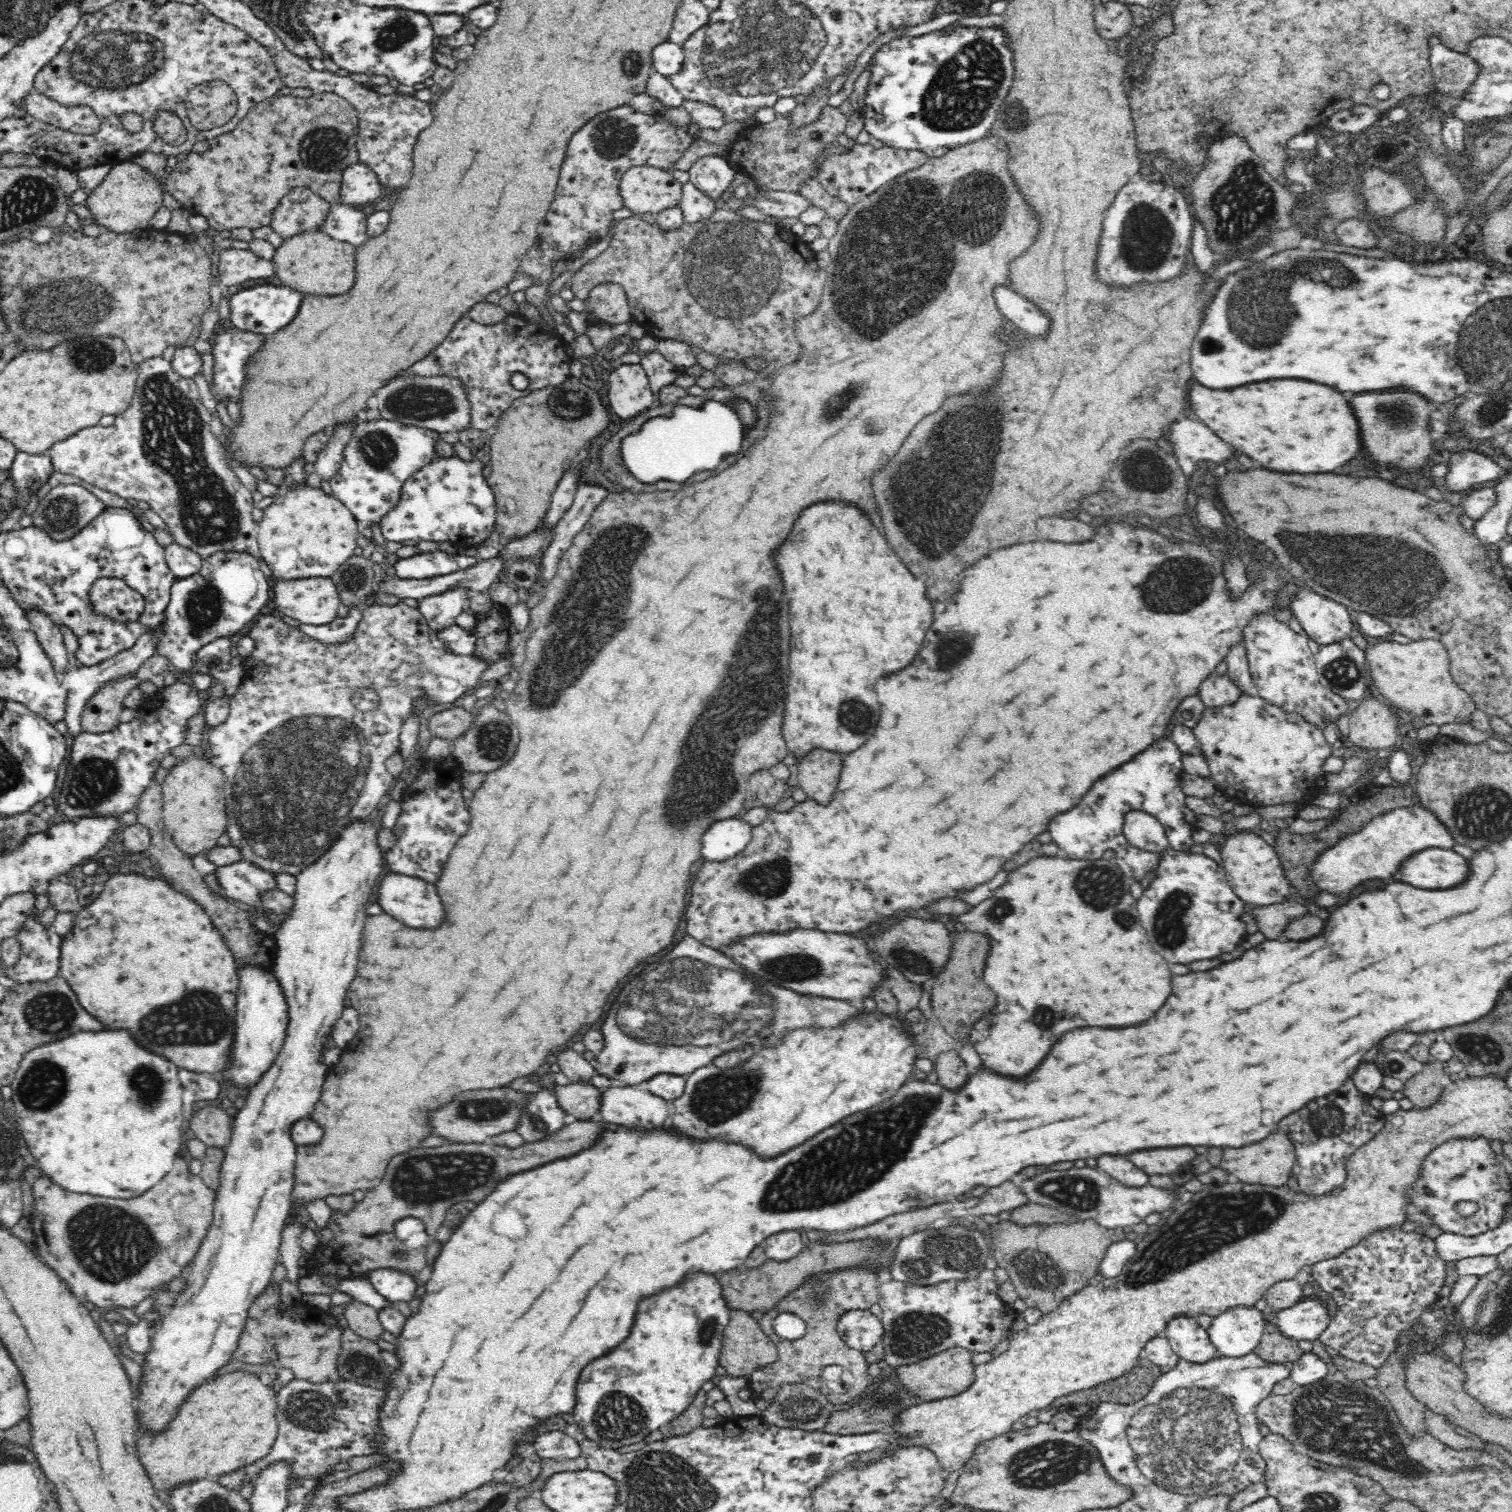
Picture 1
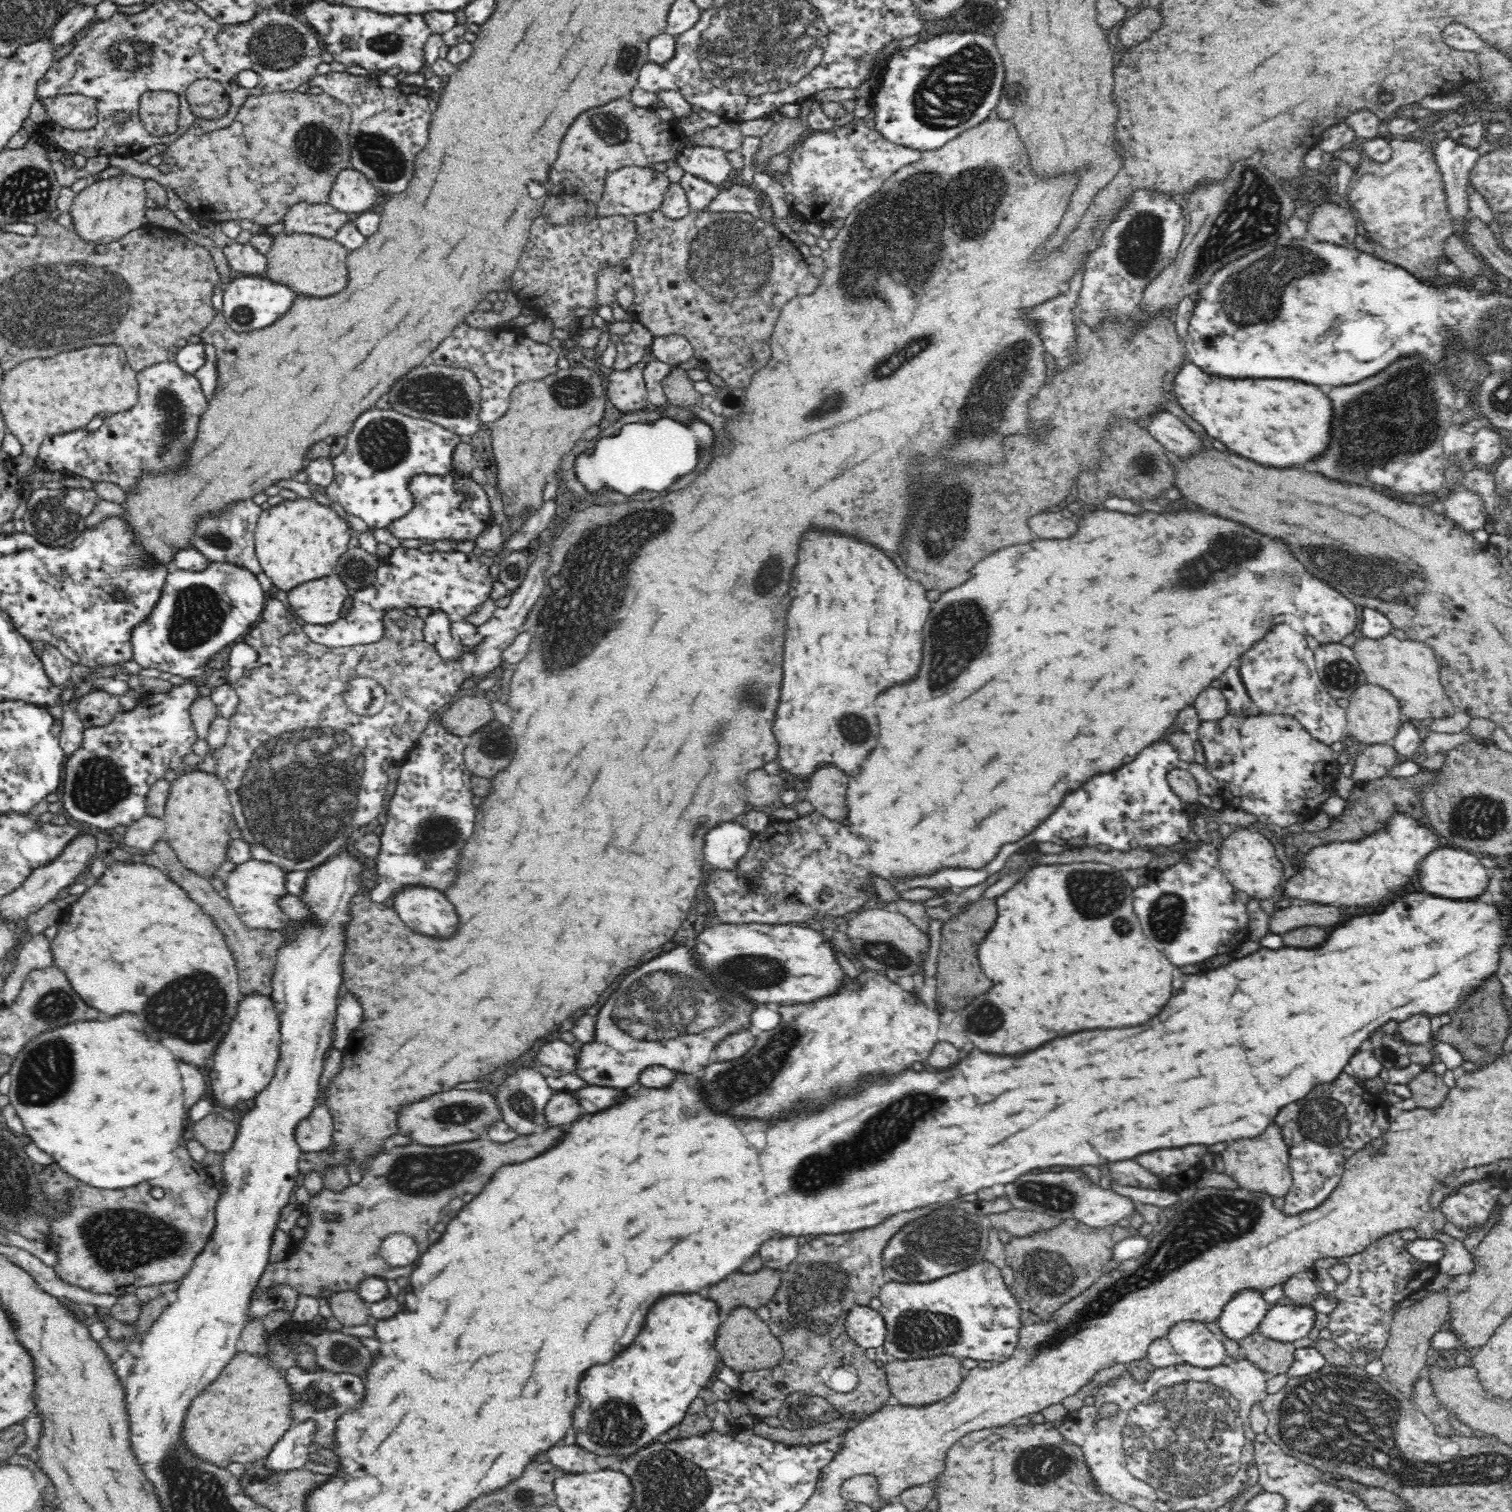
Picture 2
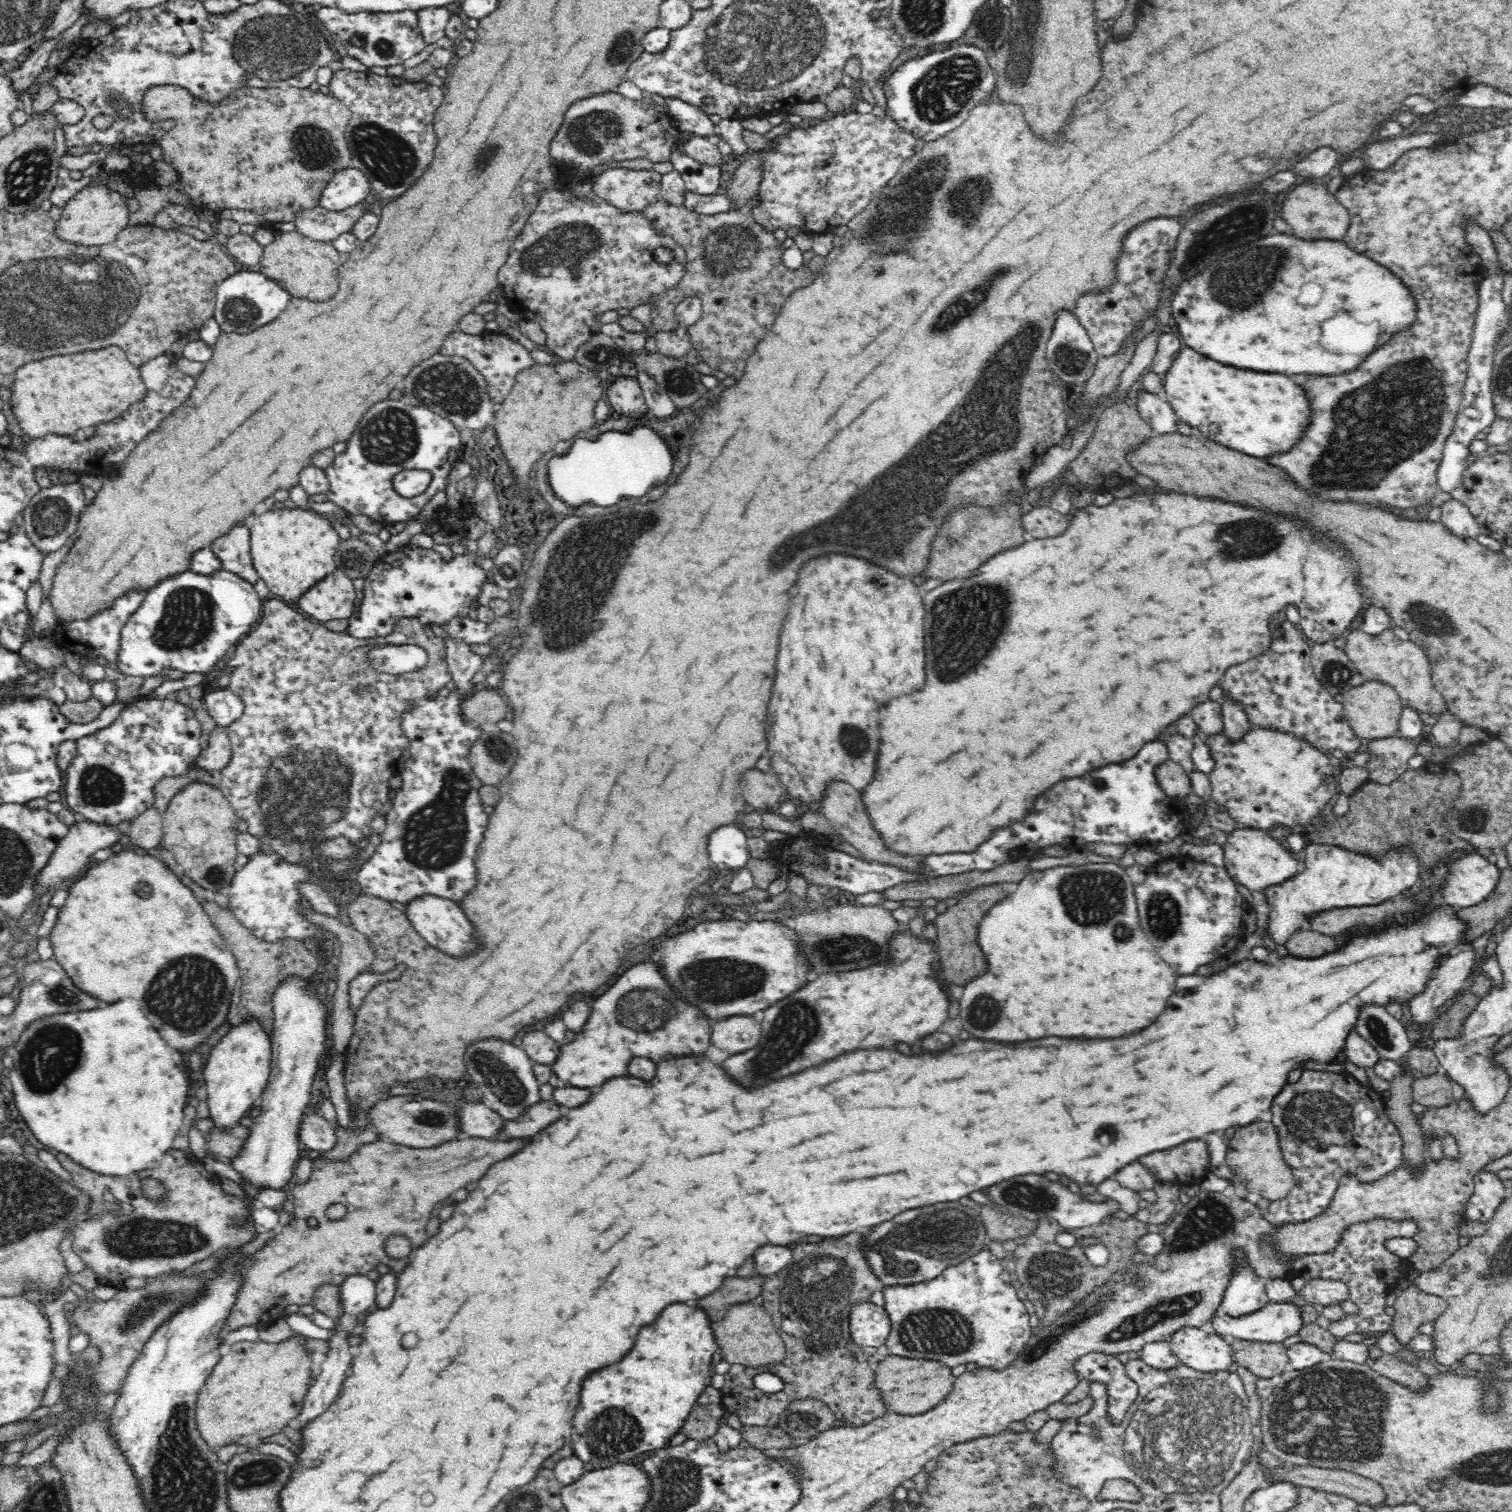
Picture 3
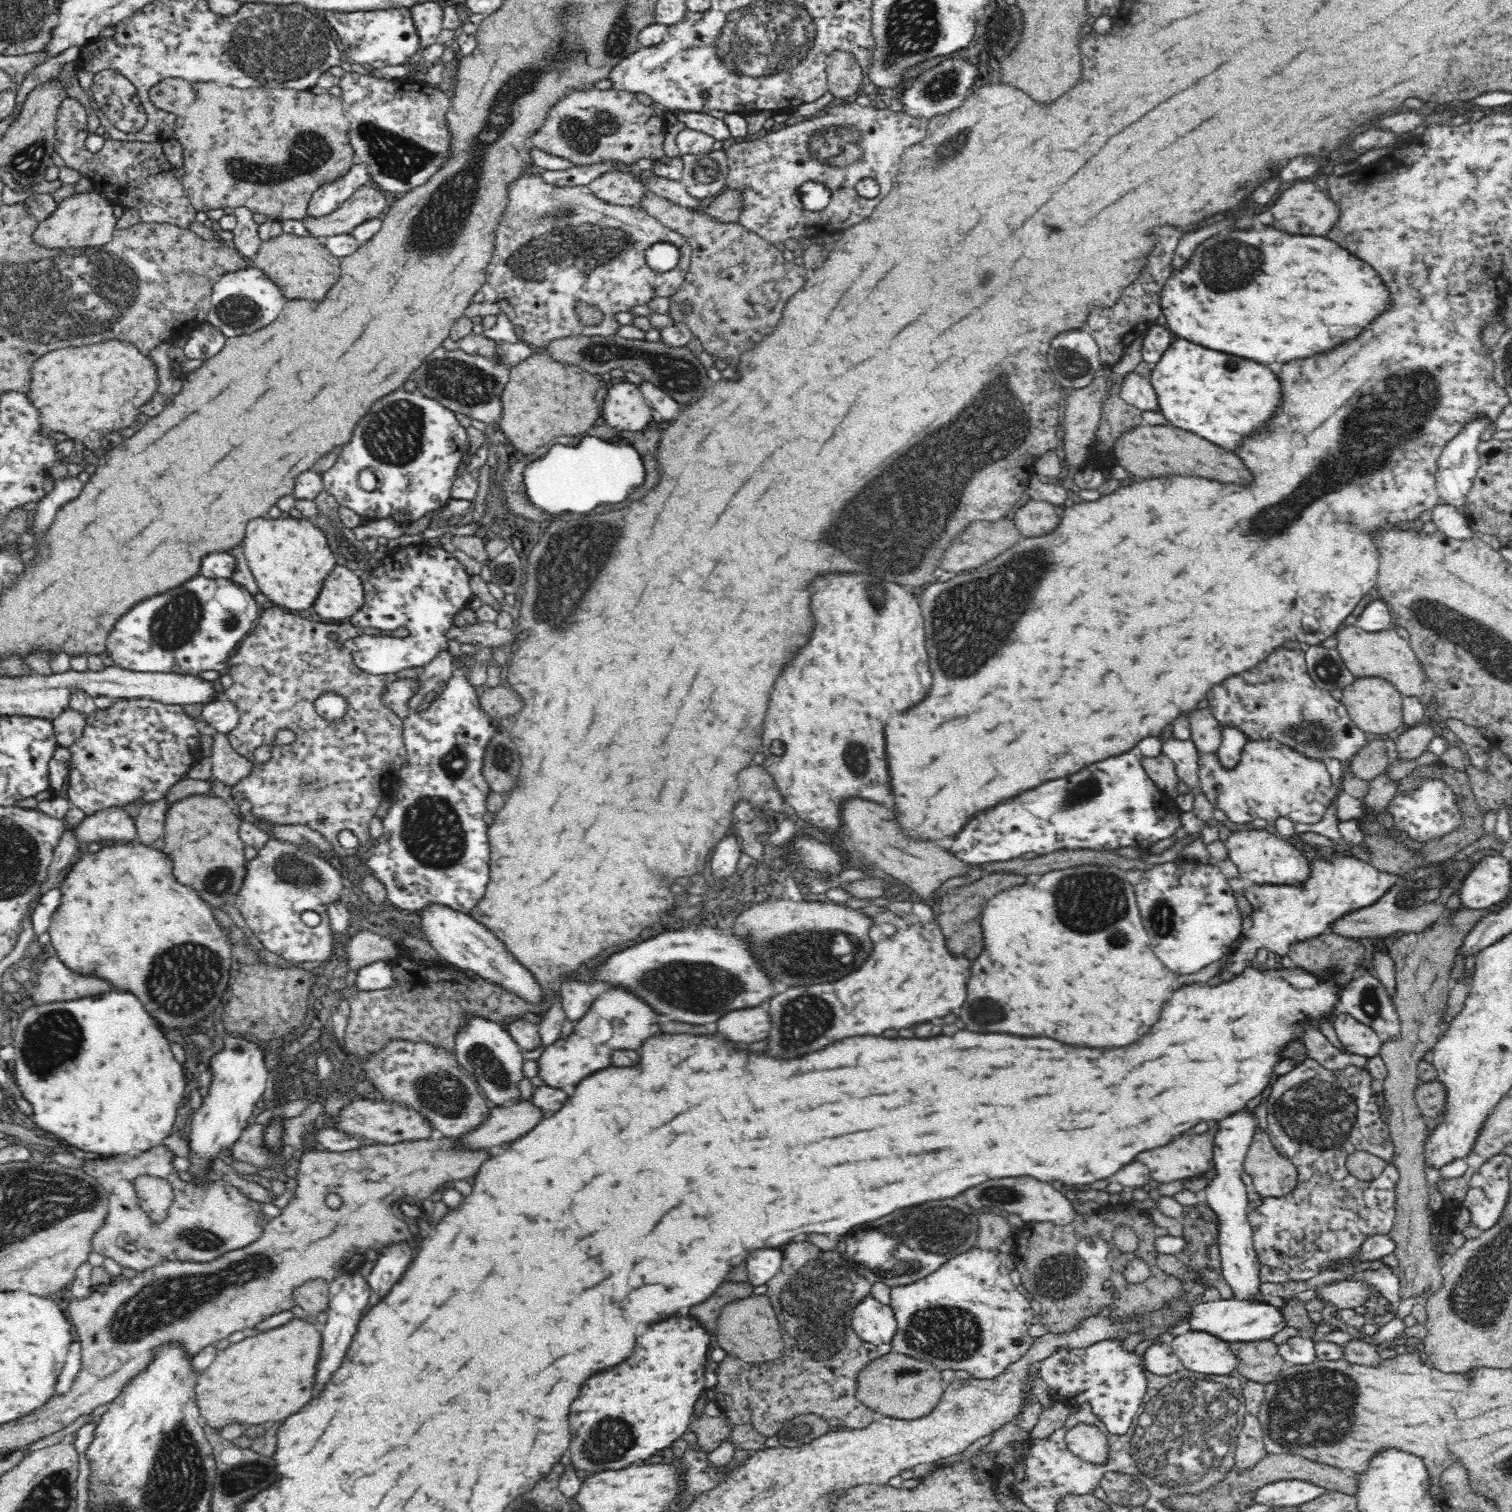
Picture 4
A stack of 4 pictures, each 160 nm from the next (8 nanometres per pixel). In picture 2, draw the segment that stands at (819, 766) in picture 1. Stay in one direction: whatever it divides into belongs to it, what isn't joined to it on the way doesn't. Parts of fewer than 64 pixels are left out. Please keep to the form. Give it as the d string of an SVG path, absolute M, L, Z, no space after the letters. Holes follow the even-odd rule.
M822 766L812 774L806 785L806 798L815 810L822 813L824 818L846 824L848 822L848 776L840 774L840 770L832 770Z

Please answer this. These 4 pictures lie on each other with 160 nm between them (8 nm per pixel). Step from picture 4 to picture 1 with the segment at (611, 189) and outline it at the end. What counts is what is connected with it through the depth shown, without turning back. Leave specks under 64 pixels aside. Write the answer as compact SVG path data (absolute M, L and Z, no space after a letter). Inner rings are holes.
M634 166L624 171L617 184L621 206L636 215L657 215L680 202L681 183L671 171L652 166Z

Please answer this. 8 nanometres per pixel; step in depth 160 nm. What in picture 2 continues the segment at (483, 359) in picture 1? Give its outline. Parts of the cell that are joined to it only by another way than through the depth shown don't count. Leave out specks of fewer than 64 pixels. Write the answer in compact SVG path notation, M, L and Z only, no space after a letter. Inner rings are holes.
M465 322L456 326L454 332L432 352L432 360L442 366L470 368L482 385L480 421L486 428L500 418L509 407L512 389L526 379L539 379L558 372L556 359L560 351L548 344L527 337L522 328L498 326L490 330L478 330Z

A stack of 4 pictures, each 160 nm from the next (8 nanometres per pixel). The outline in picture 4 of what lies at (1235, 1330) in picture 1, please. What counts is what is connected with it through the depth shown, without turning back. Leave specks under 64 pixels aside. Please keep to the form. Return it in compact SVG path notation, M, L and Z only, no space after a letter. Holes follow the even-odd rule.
M1252 1108L1236 1110L1234 1114L1220 1120L1220 1130L1213 1144L1214 1178L1204 1190L1205 1205L1215 1214L1217 1224L1217 1241L1221 1256L1219 1270L1232 1288L1233 1297L1244 1300L1260 1295L1259 1284L1262 1283L1259 1279L1260 1261L1253 1247L1253 1230L1248 1220L1250 1189L1240 1178L1247 1150L1259 1129L1258 1116Z

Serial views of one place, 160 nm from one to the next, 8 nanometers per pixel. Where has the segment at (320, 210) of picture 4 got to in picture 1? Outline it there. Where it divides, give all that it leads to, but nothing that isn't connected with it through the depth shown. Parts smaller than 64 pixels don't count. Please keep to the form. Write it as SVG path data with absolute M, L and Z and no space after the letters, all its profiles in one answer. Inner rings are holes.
M360 163L351 165L342 171L339 188L339 203L351 208L360 208L372 204L381 195L378 177Z

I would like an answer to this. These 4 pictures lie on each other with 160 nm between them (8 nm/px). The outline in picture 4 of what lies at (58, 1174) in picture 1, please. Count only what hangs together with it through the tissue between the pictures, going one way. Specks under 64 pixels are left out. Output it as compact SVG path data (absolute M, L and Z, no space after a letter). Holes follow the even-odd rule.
M110 990L100 998L86 996L78 1000L56 999L39 1005L31 1003L29 1009L19 1013L12 1035L16 1054L11 1064L13 1085L32 1104L34 1121L55 1140L104 1158L151 1149L161 1144L174 1129L178 1102L187 1099L191 1084L182 1080L187 1078L184 1067L176 1062L156 1020L132 992Z

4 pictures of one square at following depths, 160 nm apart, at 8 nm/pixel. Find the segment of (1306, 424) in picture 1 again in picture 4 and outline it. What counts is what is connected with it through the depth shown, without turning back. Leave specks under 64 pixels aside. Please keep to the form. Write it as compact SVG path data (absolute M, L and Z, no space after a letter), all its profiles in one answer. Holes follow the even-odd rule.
M1178 338L1176 346L1153 367L1150 379L1162 414L1174 426L1194 430L1218 446L1236 446L1236 438L1244 430L1252 430L1256 422L1264 422L1272 402L1276 402L1276 376L1268 366L1194 344L1186 338Z

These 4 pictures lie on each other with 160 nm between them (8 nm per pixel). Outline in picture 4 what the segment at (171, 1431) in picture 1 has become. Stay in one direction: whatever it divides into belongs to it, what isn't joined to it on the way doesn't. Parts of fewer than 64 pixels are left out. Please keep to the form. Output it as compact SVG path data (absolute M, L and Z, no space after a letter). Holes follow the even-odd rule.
M292 1318L282 1326L260 1331L256 1336L245 1337L242 1341L219 1350L214 1362L196 1379L195 1401L203 1424L222 1428L224 1422L236 1422L236 1420L246 1424L258 1424L268 1420L283 1421L288 1414L294 1414L296 1410L300 1410L300 1406L304 1406L308 1398L312 1398L321 1350L321 1326L302 1318Z

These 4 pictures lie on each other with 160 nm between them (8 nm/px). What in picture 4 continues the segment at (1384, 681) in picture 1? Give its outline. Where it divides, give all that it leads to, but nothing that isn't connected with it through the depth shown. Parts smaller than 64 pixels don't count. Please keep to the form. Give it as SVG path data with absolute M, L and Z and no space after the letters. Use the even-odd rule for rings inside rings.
M1349 625L1335 632L1337 653L1344 666L1357 677L1382 677L1388 679L1402 696L1416 696L1427 705L1432 700L1432 682L1423 671L1421 662L1410 647L1409 640L1398 636L1396 628L1367 632L1358 625Z

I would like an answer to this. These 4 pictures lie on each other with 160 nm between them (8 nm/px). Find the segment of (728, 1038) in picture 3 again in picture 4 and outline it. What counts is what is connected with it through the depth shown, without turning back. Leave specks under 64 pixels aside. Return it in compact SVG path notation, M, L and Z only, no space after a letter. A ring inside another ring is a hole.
M763 1004L724 1013L718 1028L736 1042L758 1042L770 1036L770 1011Z

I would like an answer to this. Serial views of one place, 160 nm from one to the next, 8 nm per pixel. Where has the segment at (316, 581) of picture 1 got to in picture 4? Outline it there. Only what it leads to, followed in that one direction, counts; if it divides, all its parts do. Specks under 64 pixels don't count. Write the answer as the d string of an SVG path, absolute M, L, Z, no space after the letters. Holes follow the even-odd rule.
M336 564L324 582L313 611L325 622L338 622L356 614L365 603L365 590L359 577L359 572Z

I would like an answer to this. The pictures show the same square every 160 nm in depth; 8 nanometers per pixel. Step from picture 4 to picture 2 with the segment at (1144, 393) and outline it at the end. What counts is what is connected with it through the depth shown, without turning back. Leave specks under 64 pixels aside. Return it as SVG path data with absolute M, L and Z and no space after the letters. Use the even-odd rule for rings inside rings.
M1169 410L1154 412L1150 416L1148 430L1166 450L1174 451L1180 457L1193 453L1204 444L1186 423L1180 421L1180 418Z

